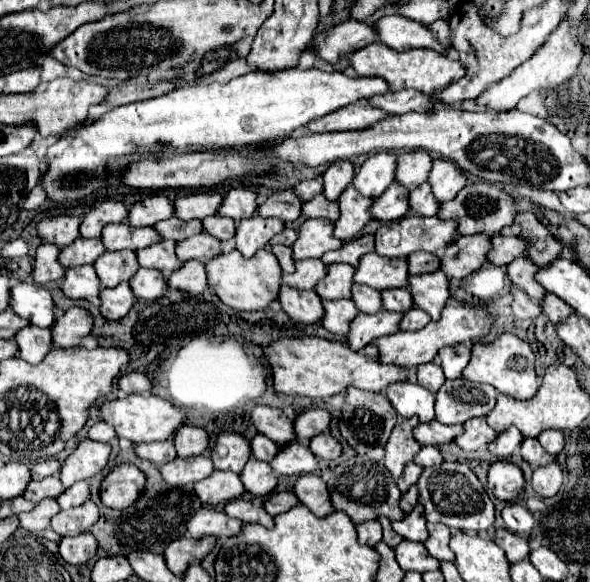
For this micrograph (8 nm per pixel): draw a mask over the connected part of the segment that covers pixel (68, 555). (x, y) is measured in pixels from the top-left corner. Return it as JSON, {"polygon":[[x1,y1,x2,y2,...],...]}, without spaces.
{"polygon":[[80,533,80,535,74,535,74,537,62,537,62,541,58,545,60,557,66,563,72,563,72,565,86,563,88,559,92,559,96,555,96,549,98,549,98,543,96,543,92,533]]}

